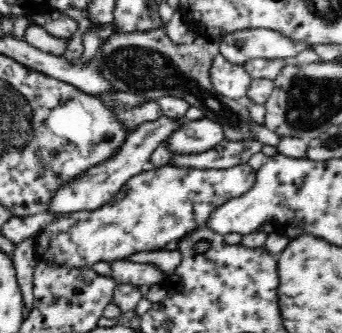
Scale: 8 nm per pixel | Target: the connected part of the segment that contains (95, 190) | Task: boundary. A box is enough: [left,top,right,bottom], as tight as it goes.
[48,115,186,214]

